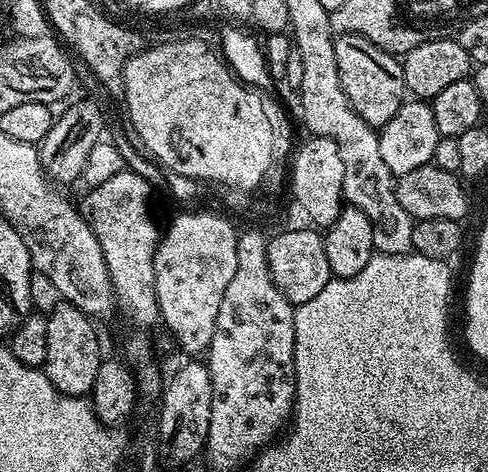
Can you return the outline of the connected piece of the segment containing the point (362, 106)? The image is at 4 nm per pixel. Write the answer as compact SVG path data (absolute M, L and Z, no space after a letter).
M358 34L337 35L334 39L334 58L338 58L338 78L342 78L342 90L346 90L346 98L352 109L370 127L377 130L383 128L386 122L390 122L390 118L394 118L394 114L398 114L398 110L404 105L406 99L401 61L393 53L374 46L374 42Z

